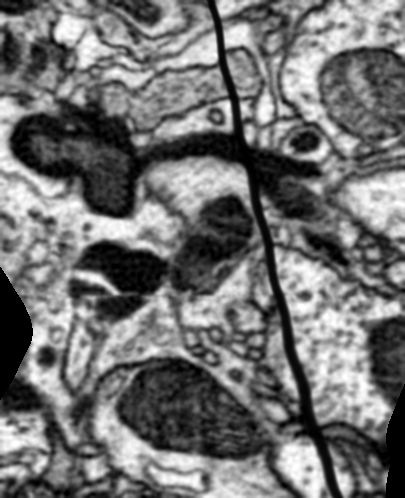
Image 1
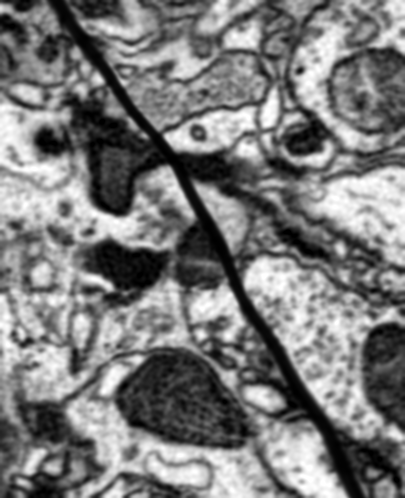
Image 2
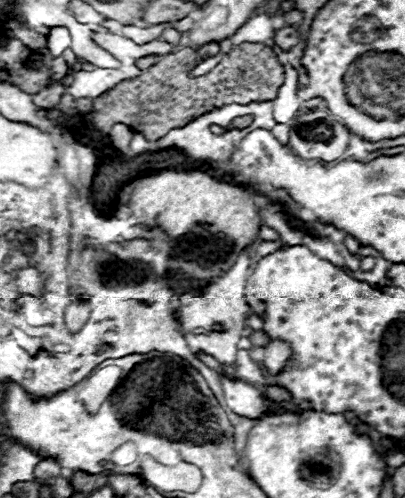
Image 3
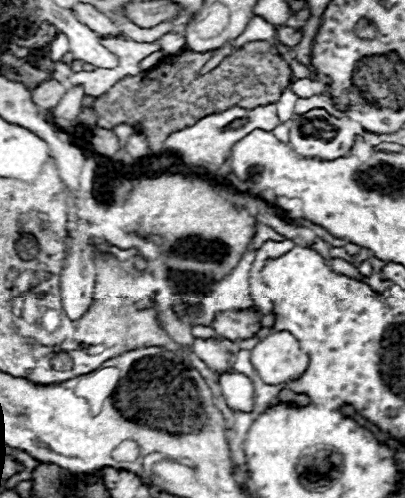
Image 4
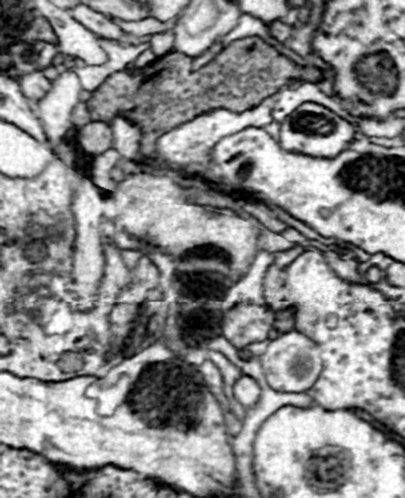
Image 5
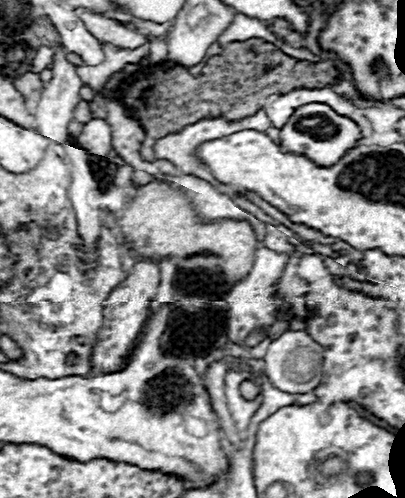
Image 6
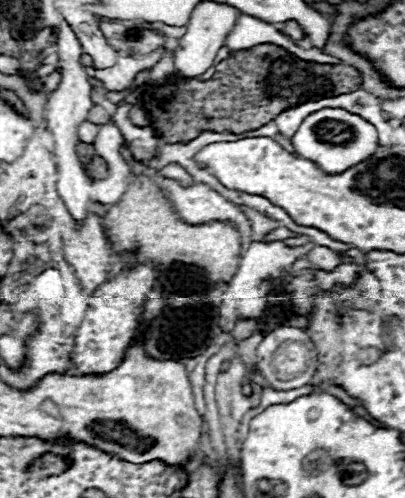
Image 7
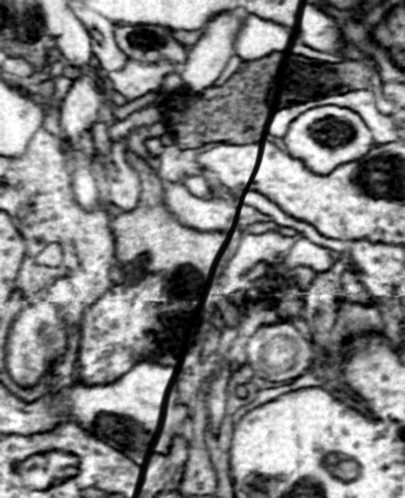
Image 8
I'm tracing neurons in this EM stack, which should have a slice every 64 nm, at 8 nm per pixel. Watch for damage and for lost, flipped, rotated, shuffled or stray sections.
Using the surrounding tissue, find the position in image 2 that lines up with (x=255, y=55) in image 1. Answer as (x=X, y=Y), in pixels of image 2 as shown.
(x=256, y=58)

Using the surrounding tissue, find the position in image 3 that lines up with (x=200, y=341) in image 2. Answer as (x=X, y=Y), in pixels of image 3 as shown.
(x=189, y=348)

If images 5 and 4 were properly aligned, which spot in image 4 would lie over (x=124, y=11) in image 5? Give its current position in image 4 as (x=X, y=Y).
(x=133, y=15)

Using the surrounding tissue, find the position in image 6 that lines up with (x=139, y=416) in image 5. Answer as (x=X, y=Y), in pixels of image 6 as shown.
(x=141, y=416)

